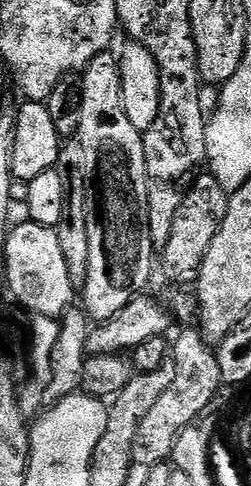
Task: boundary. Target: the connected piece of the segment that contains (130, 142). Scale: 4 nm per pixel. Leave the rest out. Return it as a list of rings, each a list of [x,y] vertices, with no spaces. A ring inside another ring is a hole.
[[[111,52],[99,53],[82,70],[80,94],[82,95],[82,115],[80,116],[80,131],[78,142],[86,155],[88,170],[91,174],[90,196],[86,204],[86,230],[89,231],[89,270],[86,271],[86,281],[82,288],[84,294],[84,309],[92,323],[108,321],[132,297],[139,297],[148,285],[148,264],[153,264],[154,250],[150,239],[150,221],[144,221],[144,190],[148,188],[146,175],[146,151],[144,150],[144,134],[139,133],[126,119],[126,111],[122,107],[122,83],[120,82],[120,67]],[[132,205],[140,205],[140,217],[136,217],[136,209]]]

